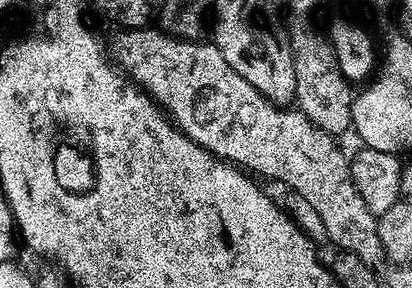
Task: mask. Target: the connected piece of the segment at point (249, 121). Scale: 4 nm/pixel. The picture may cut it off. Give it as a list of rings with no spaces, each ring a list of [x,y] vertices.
[[[163,29],[152,30],[119,32],[115,58],[120,70],[160,104],[195,143],[225,163],[257,176],[277,179],[289,187],[289,192],[306,197],[318,217],[322,217],[322,225],[326,225],[329,244],[379,268],[386,256],[382,237],[378,237],[378,217],[366,205],[362,193],[358,193],[352,180],[352,164],[349,156],[340,152],[336,144],[339,142],[314,126],[300,110],[285,109],[258,93],[246,77],[226,65],[226,57],[222,57],[215,43],[178,39]]]

